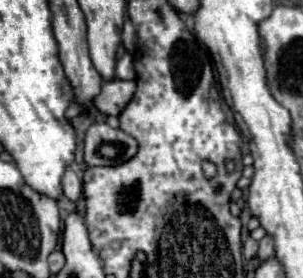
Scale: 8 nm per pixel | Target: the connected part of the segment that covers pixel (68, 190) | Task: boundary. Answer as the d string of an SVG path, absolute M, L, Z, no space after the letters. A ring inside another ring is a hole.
M71 167L65 169L63 179L61 179L61 187L63 187L63 195L65 195L67 199L71 199L73 203L77 203L77 199L81 197L81 181L79 181L79 177L71 171Z

